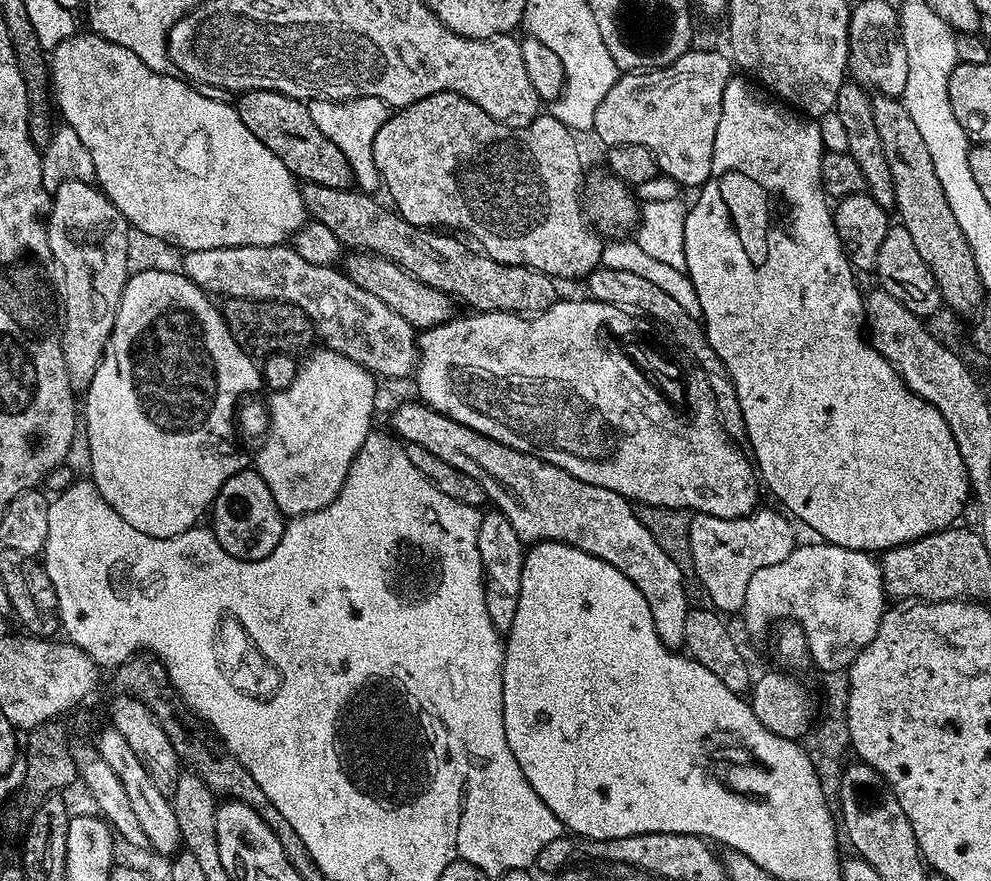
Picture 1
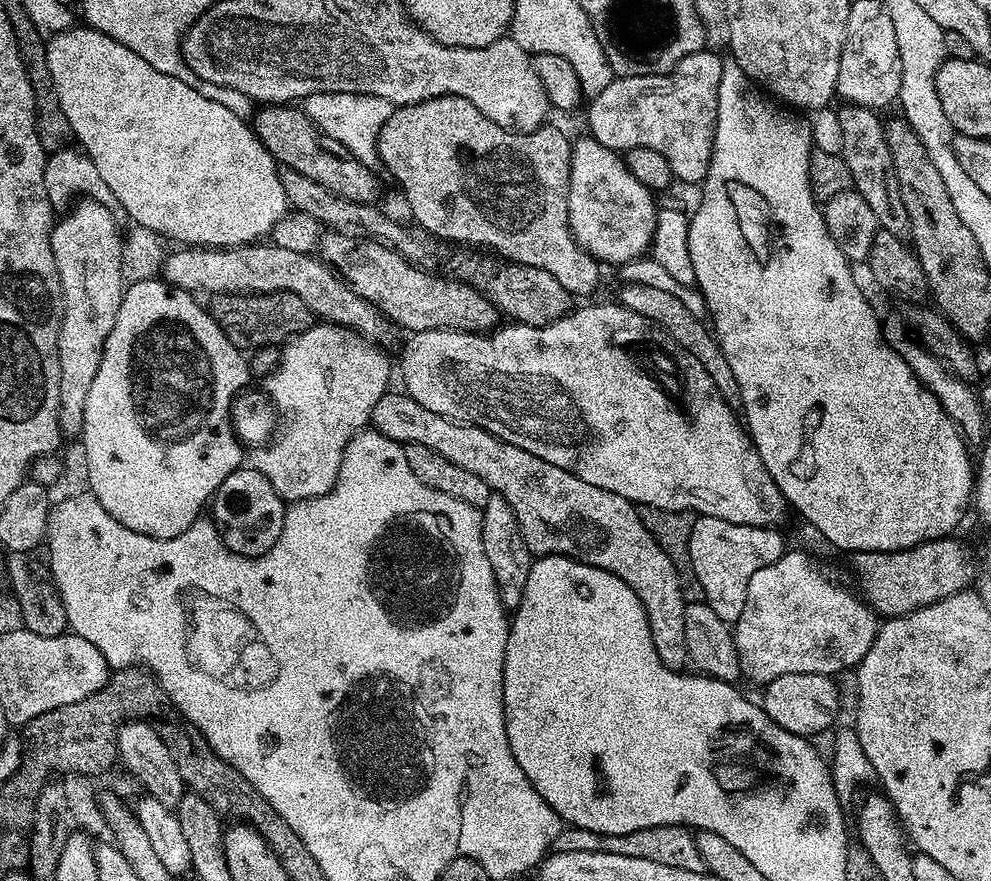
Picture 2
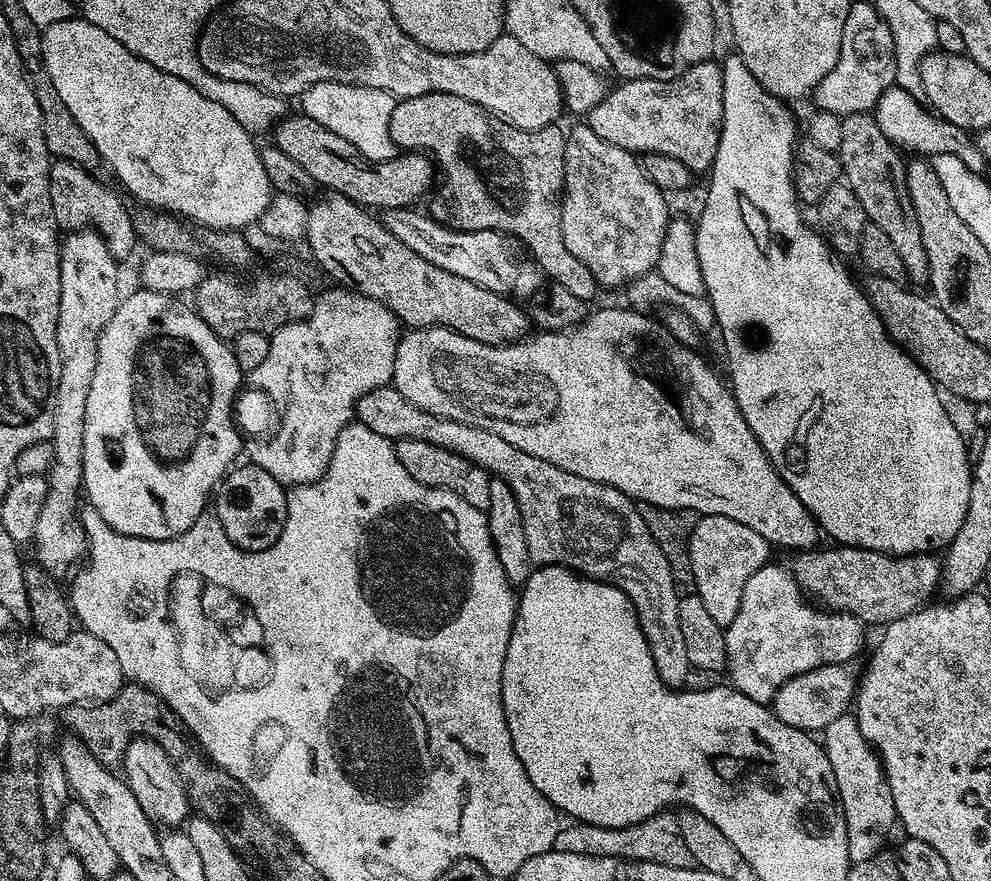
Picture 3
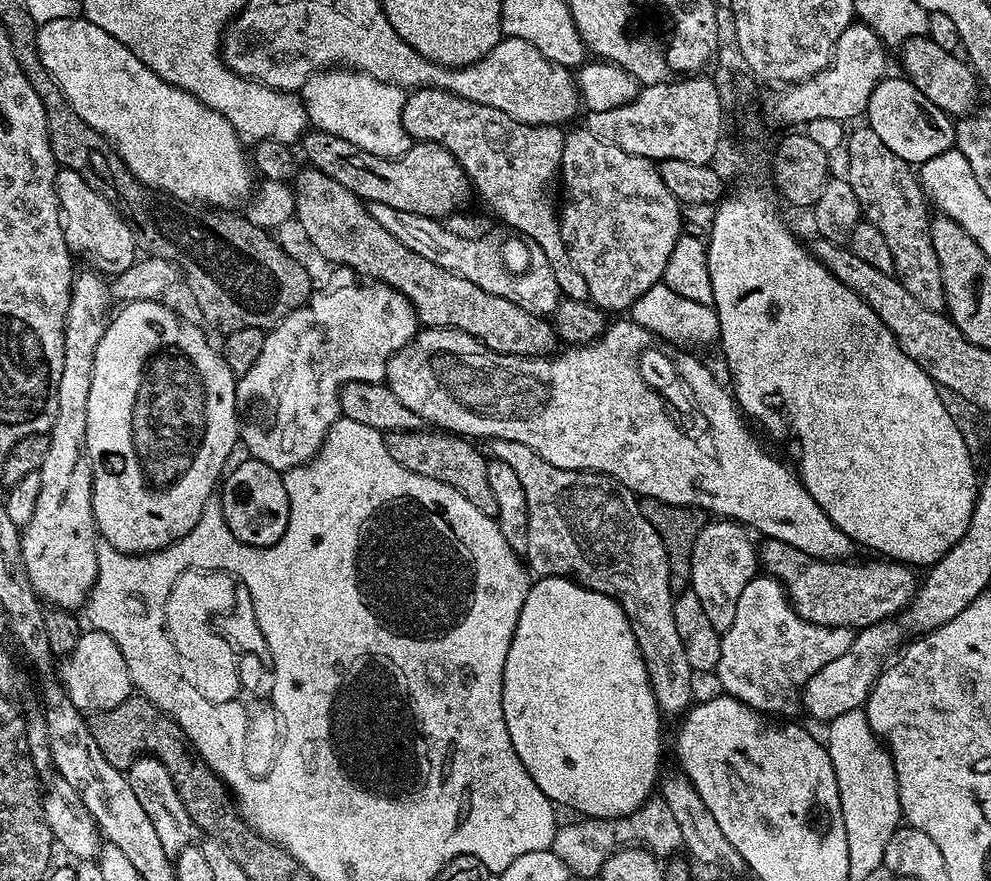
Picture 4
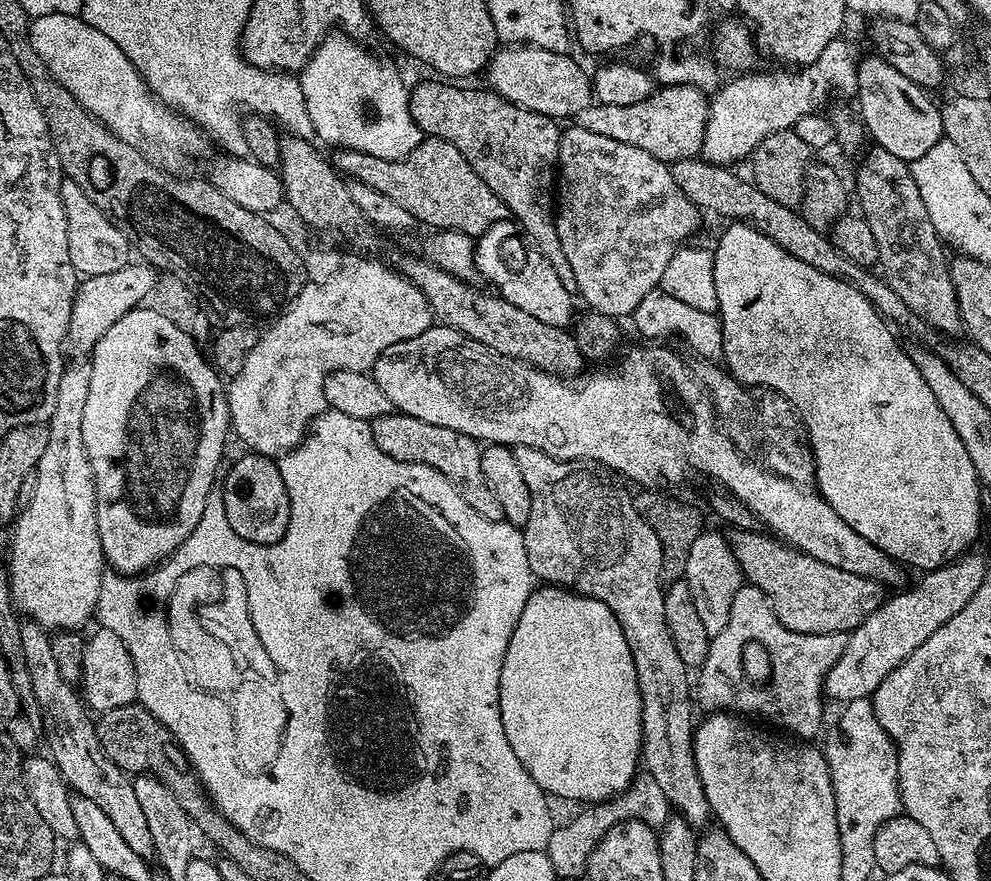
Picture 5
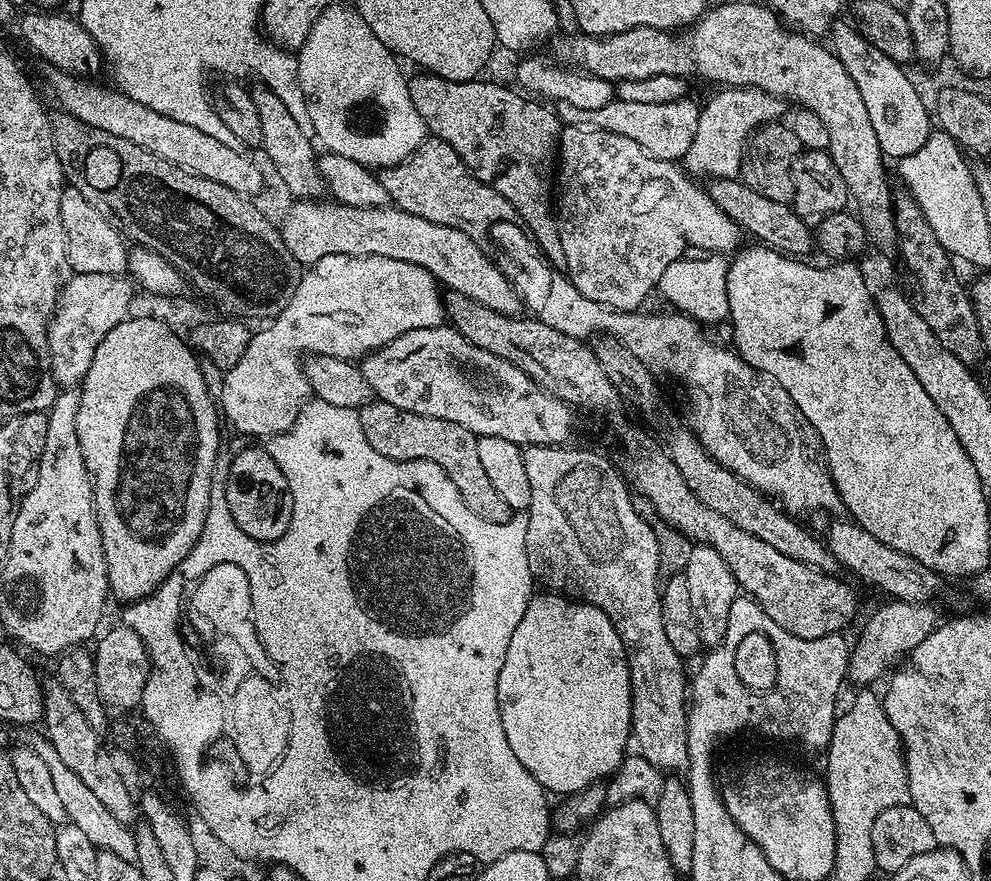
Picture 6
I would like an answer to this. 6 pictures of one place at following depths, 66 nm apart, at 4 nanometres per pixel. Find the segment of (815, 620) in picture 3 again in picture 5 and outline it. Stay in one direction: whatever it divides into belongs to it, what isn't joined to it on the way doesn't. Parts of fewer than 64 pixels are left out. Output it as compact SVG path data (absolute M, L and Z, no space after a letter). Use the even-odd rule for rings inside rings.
M745 582L741 584L738 594L734 594L734 606L730 606L730 622L726 622L722 634L712 637L706 662L698 670L700 700L708 710L723 710L743 714L748 718L752 718L752 715L761 716L793 732L788 734L801 741L815 741L815 736L824 724L824 679L826 674L830 674L834 662L842 658L842 650L846 650L847 641L847 635L842 632L792 632L778 620L762 590ZM751 644L757 644L768 655L768 664L772 667L772 673L764 685L755 684L744 673L744 651Z

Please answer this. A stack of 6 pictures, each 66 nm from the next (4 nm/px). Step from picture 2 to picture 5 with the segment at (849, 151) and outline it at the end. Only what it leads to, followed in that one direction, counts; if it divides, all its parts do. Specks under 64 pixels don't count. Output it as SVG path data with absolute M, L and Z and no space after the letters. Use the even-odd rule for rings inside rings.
M869 148L856 168L854 196L860 199L859 211L870 230L874 230L874 238L878 238L883 279L898 294L905 309L925 320L934 331L944 336L961 335L965 331L964 319L952 281L950 256L944 253L946 245L938 230L934 230L934 222L930 222L926 202L922 202L925 189L917 177L917 181L912 177L913 165L909 161L890 154L890 150Z

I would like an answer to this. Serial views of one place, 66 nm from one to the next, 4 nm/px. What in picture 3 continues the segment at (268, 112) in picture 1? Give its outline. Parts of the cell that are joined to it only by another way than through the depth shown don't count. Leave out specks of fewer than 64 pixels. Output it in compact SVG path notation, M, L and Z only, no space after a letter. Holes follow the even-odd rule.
M303 114L285 116L283 121L276 125L275 136L275 148L282 150L282 154L286 154L286 158L298 162L298 166L302 166L302 170L306 170L306 174L310 174L312 181L321 189L342 194L369 210L413 207L417 203L415 200L422 199L424 195L427 197L433 191L438 180L438 168L431 155L409 151L407 154L398 154L392 160L377 160L375 162L365 160L359 154L354 155L352 144L346 142L346 138L334 134L334 130L326 130L326 126L318 126L318 122L314 122L314 118Z

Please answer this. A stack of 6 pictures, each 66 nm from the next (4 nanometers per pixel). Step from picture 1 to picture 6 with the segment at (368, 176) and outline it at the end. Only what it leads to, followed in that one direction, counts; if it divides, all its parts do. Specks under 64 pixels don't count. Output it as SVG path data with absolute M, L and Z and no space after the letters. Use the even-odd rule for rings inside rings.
M332 2L316 13L310 34L306 34L306 42L296 56L298 78L306 98L306 110L310 110L310 122L314 122L315 139L319 143L321 140L327 151L342 154L342 158L350 158L373 170L383 170L401 164L407 156L414 154L429 131L422 122L422 114L414 110L408 93L409 77L400 69L401 61L374 38L374 30L370 30L360 13L344 4Z

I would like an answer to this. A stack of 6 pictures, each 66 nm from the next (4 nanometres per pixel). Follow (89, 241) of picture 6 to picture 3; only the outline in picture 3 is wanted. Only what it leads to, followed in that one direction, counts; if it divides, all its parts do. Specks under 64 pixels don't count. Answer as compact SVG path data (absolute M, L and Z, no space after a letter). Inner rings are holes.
M57 159L48 170L50 202L57 225L68 232L95 230L106 242L110 254L123 258L138 248L138 237L132 221L133 213L120 201L119 191L111 192L106 185L91 172L79 168L69 160Z

